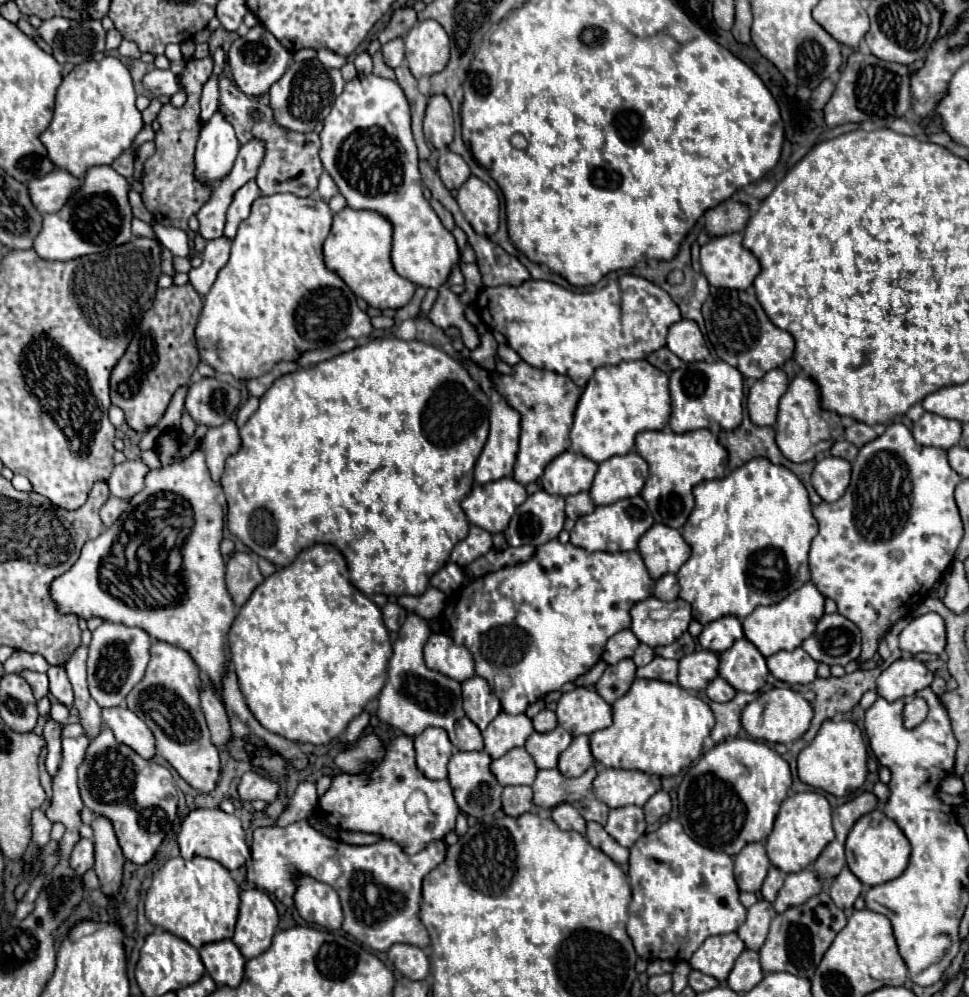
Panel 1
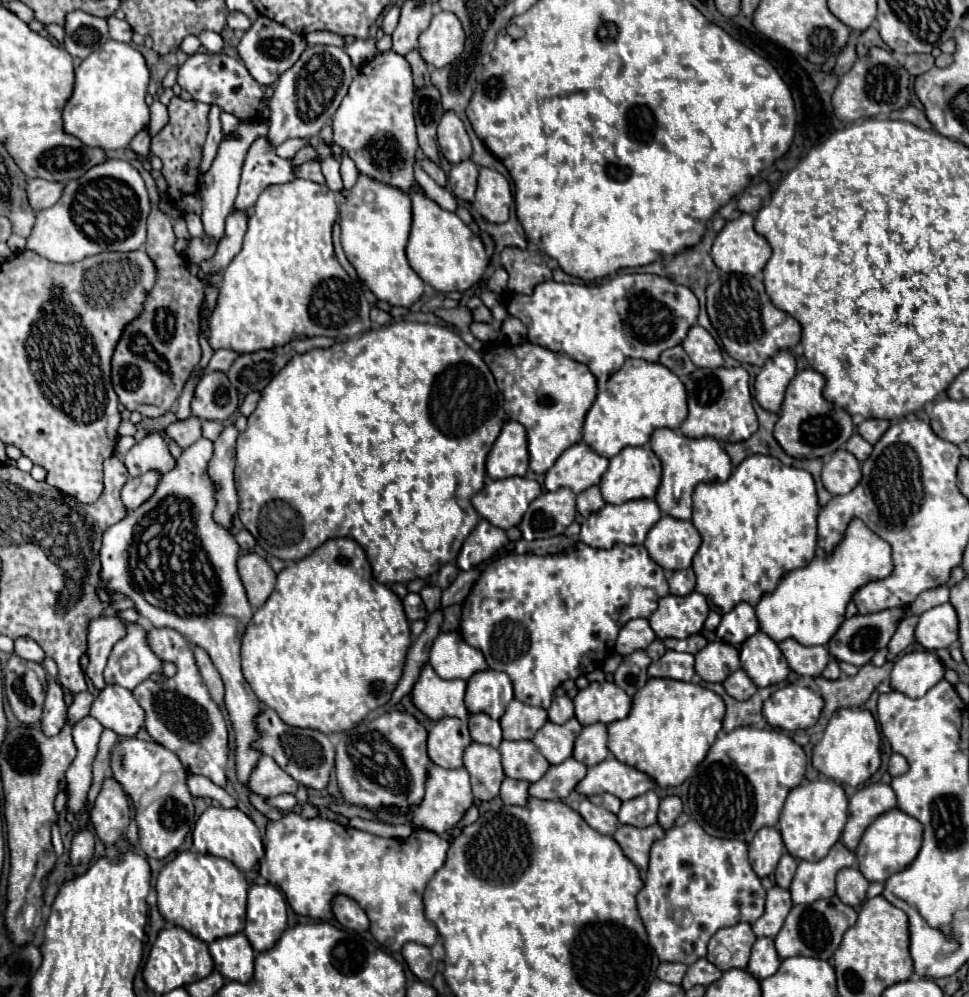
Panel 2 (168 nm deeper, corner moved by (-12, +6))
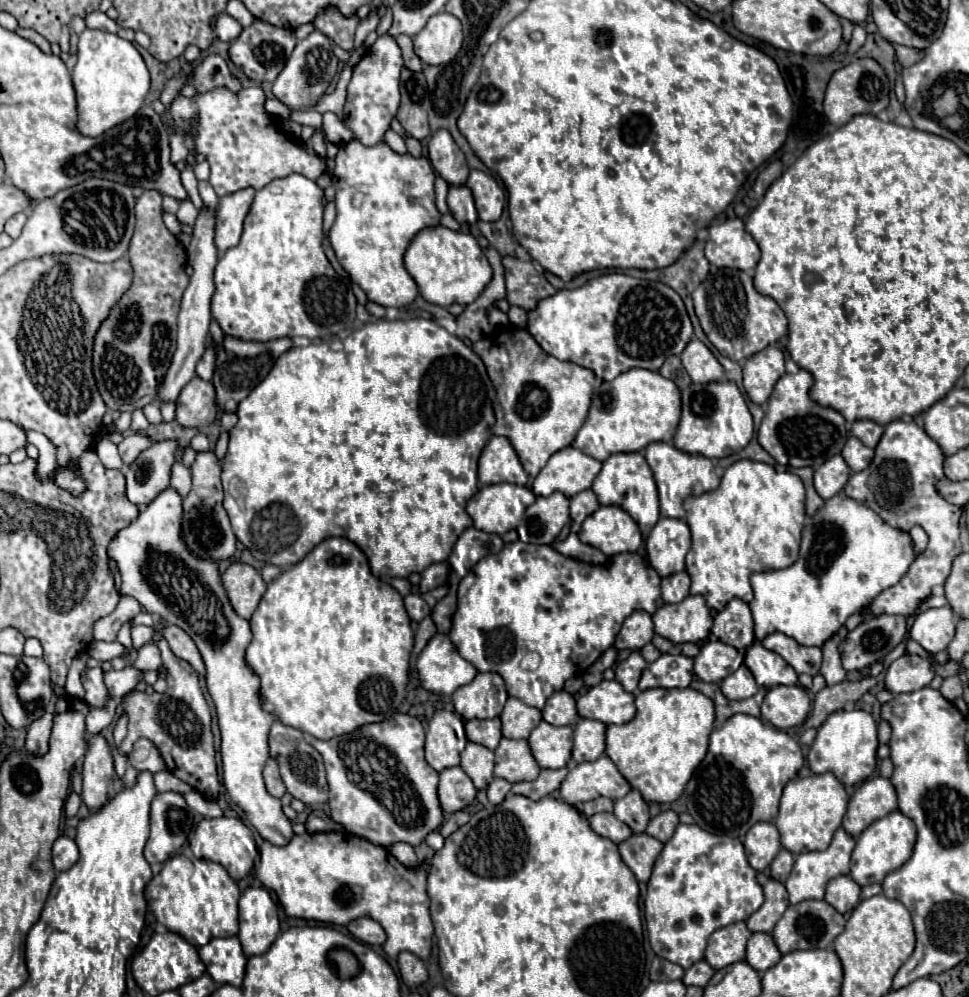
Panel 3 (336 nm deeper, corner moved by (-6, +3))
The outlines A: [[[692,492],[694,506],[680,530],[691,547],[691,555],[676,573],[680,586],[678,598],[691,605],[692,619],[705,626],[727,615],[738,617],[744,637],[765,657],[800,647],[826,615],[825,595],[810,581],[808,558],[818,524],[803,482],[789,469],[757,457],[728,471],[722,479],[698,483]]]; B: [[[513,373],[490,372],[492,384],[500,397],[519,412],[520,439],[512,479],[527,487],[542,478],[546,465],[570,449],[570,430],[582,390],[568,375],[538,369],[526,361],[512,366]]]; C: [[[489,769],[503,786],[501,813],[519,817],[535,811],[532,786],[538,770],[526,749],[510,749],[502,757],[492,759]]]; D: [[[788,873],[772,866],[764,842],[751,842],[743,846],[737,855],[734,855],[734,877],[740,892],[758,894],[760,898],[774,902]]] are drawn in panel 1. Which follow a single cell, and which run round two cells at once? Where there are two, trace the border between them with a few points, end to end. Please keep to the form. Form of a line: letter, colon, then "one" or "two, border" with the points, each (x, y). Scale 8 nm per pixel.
A: two, border (809, 581), (804, 582), (777, 602), (758, 605), (741, 620)
B: one
C: two, border (531, 786), (506, 785), (503, 788)
D: two, border (772, 866), (768, 869), (762, 880), (759, 894)

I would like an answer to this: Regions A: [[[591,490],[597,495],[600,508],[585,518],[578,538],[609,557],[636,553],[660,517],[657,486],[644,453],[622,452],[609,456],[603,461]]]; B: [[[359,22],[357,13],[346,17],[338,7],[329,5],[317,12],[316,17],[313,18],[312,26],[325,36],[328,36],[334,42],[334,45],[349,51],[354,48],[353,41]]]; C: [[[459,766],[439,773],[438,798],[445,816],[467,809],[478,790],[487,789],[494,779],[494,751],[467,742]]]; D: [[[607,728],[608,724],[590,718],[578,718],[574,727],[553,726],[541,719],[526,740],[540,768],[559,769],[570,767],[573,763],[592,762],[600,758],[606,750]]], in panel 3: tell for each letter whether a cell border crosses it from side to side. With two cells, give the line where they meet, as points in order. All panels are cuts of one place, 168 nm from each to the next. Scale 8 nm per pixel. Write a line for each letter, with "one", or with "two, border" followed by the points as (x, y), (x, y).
A: two, border (600, 505), (612, 504), (622, 507), (635, 520), (642, 531), (643, 541)
B: one
C: two, border (460, 765), (460, 768), (472, 781), (477, 790)
D: two, border (574, 727), (571, 748), (571, 760), (573, 762)

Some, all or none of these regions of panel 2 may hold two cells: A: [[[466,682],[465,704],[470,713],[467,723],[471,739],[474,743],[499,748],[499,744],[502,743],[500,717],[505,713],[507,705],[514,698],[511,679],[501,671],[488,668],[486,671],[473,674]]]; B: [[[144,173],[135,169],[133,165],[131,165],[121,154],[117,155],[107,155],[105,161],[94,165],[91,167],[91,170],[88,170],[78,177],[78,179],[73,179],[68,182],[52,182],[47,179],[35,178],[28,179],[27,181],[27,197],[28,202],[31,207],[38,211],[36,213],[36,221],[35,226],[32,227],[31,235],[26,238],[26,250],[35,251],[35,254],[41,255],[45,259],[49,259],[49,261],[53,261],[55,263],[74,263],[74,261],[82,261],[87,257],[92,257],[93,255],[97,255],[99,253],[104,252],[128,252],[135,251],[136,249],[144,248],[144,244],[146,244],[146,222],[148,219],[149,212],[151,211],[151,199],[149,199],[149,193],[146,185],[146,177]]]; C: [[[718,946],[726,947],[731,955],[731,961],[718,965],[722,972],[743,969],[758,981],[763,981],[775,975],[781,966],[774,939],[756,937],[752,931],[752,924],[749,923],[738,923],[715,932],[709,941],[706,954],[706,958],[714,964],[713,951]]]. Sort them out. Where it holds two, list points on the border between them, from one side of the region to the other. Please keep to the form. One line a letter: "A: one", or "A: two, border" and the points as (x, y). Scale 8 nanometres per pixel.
A: two, border (470, 714), (488, 714), (492, 718), (499, 720)
B: two, border (65, 182), (62, 194), (58, 200), (38, 211)
C: two, border (758, 938), (751, 947), (746, 969)

